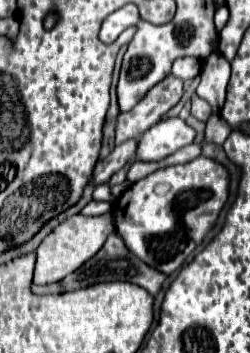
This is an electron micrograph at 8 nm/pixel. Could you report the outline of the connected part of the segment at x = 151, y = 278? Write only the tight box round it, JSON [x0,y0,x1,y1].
[60,232,166,296]

